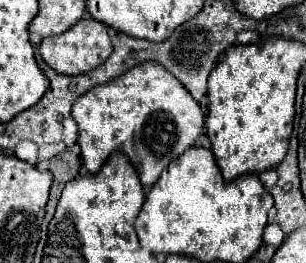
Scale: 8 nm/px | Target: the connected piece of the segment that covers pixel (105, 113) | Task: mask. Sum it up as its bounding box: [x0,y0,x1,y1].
[73,62,205,186]

